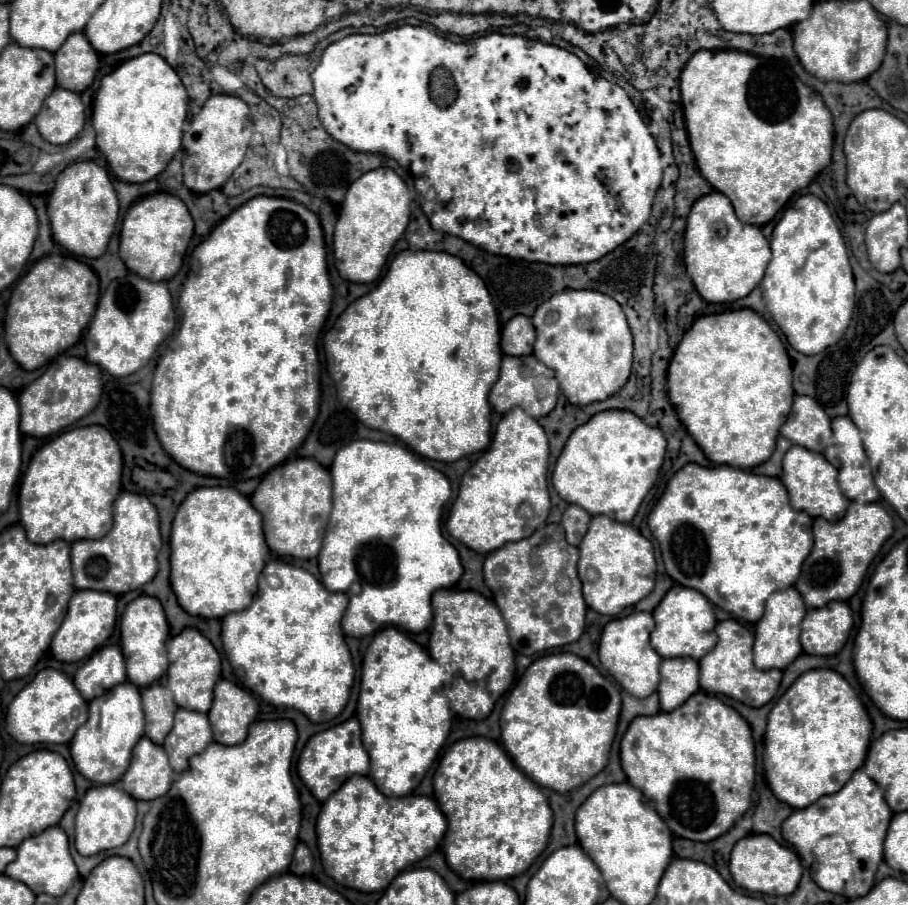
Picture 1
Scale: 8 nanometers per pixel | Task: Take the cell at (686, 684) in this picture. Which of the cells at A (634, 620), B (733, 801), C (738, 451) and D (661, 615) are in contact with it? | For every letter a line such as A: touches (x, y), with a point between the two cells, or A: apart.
A: touches (659, 675)
B: touches (681, 703)
C: apart
D: touches (683, 656)

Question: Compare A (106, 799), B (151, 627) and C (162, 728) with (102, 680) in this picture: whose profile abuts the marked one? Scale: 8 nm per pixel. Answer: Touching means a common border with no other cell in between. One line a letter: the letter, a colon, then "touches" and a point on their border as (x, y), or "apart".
A: apart
B: touches (124, 661)
C: apart

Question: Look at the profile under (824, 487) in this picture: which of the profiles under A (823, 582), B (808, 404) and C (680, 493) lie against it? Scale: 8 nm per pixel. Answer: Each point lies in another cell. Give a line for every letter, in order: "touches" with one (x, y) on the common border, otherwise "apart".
A: touches (834, 521)
B: touches (806, 448)
C: touches (791, 503)

